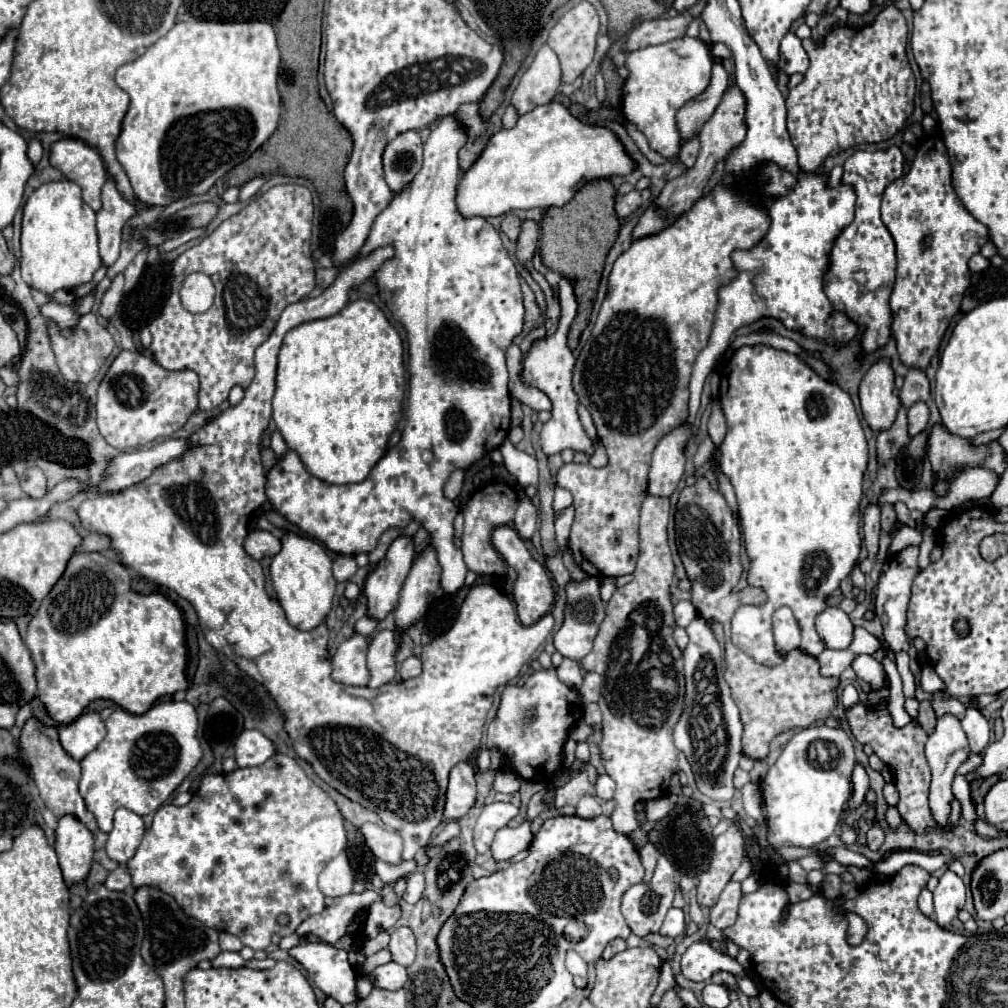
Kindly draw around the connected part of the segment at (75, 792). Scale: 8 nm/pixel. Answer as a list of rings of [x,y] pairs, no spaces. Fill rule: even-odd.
[[[31,718],[27,720],[27,724],[21,730],[21,752],[23,752],[23,760],[27,762],[27,768],[35,780],[35,786],[39,790],[39,796],[43,800],[43,804],[57,816],[75,816],[77,820],[81,820],[91,832],[97,832],[97,822],[95,816],[85,808],[85,802],[79,794],[79,778],[81,778],[81,766],[77,760],[73,760],[59,744],[59,736],[57,736],[57,728],[51,726],[43,726],[39,720]]]

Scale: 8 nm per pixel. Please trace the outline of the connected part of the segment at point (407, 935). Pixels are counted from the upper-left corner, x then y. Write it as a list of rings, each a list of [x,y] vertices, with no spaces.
[[[407,926],[395,928],[391,932],[391,942],[389,942],[387,948],[389,948],[389,952],[391,952],[391,956],[397,964],[401,964],[401,966],[413,964],[417,946],[415,946],[415,936]]]

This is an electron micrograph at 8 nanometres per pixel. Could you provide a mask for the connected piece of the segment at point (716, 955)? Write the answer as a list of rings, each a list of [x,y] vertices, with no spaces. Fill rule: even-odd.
[[[705,942],[691,944],[681,958],[681,974],[693,982],[709,980],[719,970],[731,972],[735,976],[751,976],[753,978],[753,974],[749,970],[745,970],[737,960],[729,958],[723,952],[717,952],[711,944],[705,944]]]

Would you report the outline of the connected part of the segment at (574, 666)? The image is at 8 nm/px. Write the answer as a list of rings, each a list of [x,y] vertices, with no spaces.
[[[563,658],[561,666],[557,668],[557,676],[565,686],[581,686],[581,682],[583,682],[581,664],[571,658]]]

